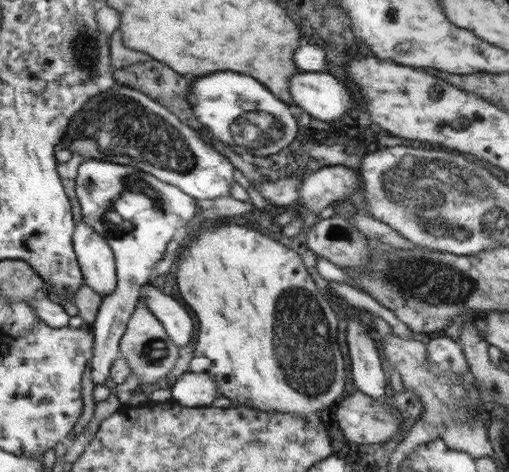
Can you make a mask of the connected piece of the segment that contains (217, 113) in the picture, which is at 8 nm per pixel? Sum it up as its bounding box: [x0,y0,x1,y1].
[188,72,298,159]

